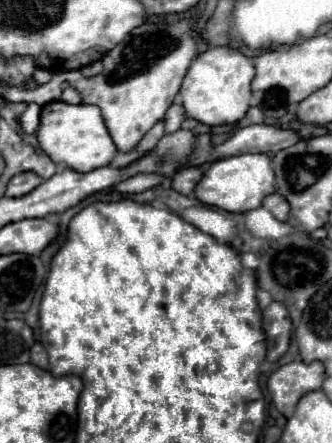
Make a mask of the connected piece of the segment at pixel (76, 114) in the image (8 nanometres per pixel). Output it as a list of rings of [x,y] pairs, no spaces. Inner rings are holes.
[[[54,101],[42,107],[40,127],[36,131],[40,147],[54,163],[66,163],[74,171],[92,171],[98,167],[110,165],[114,155],[118,153],[106,125],[102,113],[96,105],[70,105],[64,101]]]

